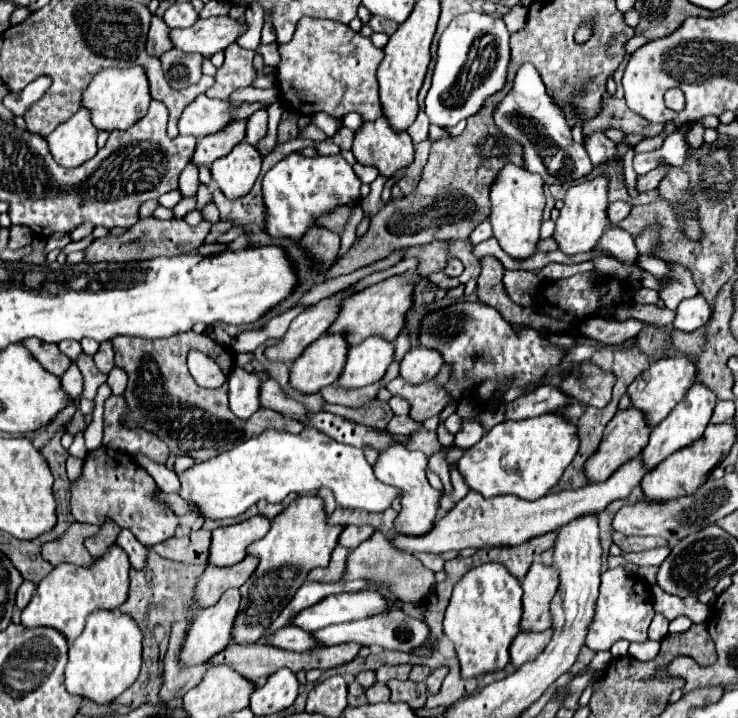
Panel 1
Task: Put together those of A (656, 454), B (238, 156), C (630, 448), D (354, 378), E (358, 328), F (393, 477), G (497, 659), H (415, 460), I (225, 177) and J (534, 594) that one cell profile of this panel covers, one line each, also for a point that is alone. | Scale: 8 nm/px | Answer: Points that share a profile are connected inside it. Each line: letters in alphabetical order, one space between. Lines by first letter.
A
B I
C
D
E
F H
G
J

